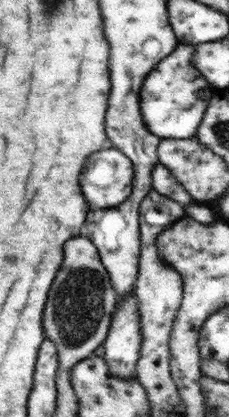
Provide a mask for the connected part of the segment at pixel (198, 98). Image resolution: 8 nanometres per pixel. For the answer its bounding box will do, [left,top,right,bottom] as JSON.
[140,43,213,139]

